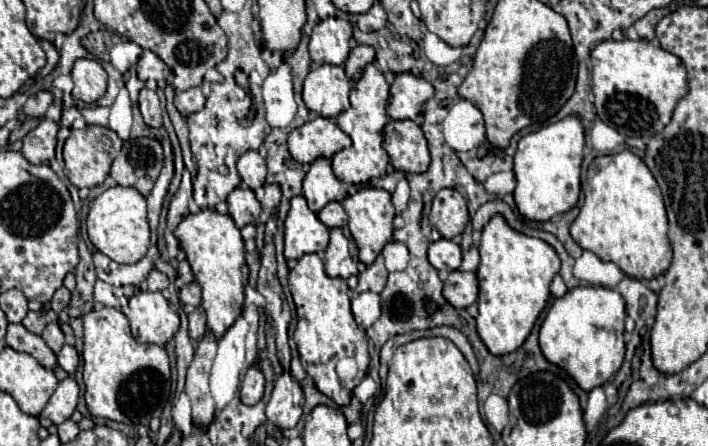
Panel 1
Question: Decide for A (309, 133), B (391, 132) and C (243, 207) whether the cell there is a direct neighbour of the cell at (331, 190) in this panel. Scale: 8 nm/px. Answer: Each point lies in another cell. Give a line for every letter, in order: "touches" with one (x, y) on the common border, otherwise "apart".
A: touches (319, 157)
B: apart
C: apart

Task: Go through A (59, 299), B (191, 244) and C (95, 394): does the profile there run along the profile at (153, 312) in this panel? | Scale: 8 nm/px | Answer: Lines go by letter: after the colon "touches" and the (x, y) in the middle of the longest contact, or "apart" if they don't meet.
A: apart
B: apart
C: touches (135, 338)

